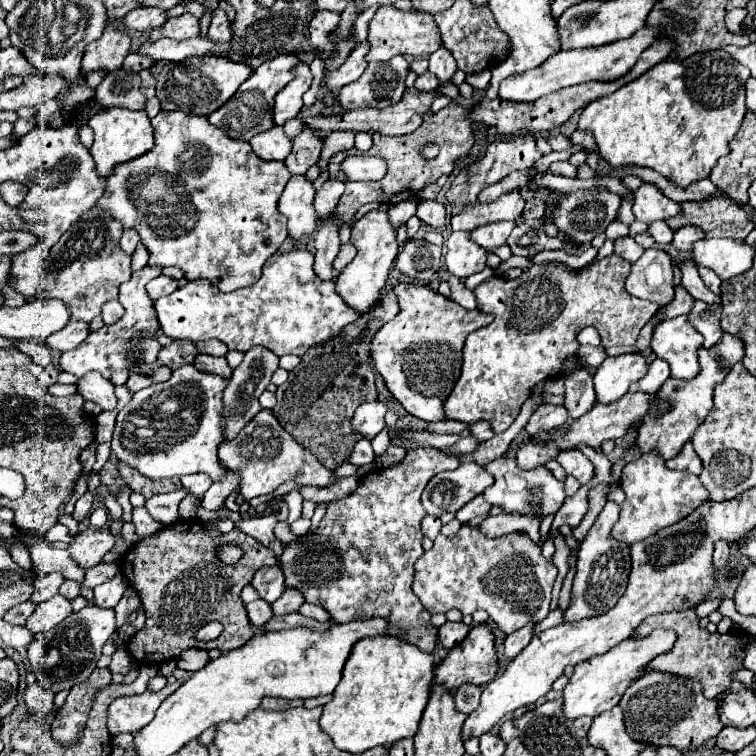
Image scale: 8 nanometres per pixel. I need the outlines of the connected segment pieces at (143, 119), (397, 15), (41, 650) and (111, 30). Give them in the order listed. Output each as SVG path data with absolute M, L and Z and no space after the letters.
M109 108L101 110L99 114L93 114L87 122L95 132L95 142L91 146L91 156L97 164L97 174L107 176L113 166L127 162L131 158L137 158L139 154L145 154L153 146L153 126L149 122L149 116L145 110L121 110L121 108Z
M381 6L369 22L369 52L367 62L373 60L391 60L395 54L403 56L429 56L441 46L441 36L433 16L423 12L399 12L393 6Z
M87 606L79 612L71 612L63 622L59 622L49 632L43 632L29 644L29 660L31 670L37 674L37 680L53 690L69 690L71 686L83 682L93 670L95 662L101 656L101 648L109 640L111 634L115 634L115 610L113 608L101 608L101 606Z
M109 24L103 30L103 36L91 44L87 44L83 62L81 62L81 74L83 78L91 72L105 70L105 72L115 72L121 68L125 56L129 54L131 38L125 34L123 28Z

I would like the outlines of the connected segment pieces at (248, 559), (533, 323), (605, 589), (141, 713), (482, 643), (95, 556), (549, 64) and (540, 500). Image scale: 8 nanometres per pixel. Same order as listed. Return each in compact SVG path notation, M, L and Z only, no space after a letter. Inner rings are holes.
M197 518L193 520L181 520L175 522L167 528L161 530L161 534L149 542L139 542L135 546L131 546L131 550L125 554L125 558L121 560L121 572L127 576L129 586L139 594L141 598L141 606L145 610L145 628L141 632L137 632L131 640L129 640L129 654L133 656L133 660L137 662L155 662L161 664L163 660L171 660L175 656L179 656L183 650L187 648L219 648L223 652L235 650L239 646L243 646L245 642L251 640L253 636L253 626L247 618L245 612L245 604L241 600L241 590L251 584L255 572L265 568L265 566L273 566L277 564L275 553L271 548L263 546L261 542L257 542L253 536L245 536L244 533L234 528L230 532L223 534L220 540L211 540L207 536L207 532L203 530L203 526L199 524ZM221 544L237 544L243 550L243 558L237 564L225 564L217 558L217 550ZM209 622L221 622L223 624L223 632L219 634L219 638L215 640L197 640L195 634L201 626L209 624Z
M611 254L603 260L593 262L593 266L587 272L581 272L581 276L575 272L565 272L561 266L537 264L527 268L515 280L491 276L485 282L481 282L473 290L477 296L477 308L485 314L493 314L495 320L489 326L479 328L467 336L463 348L461 376L453 386L449 398L445 400L445 418L459 420L469 426L479 420L487 420L495 434L507 430L517 418L521 404L527 400L529 390L541 380L559 376L561 362L569 356L575 356L579 348L577 334L587 326L599 330L605 348L633 346L639 336L639 330L651 320L659 306L647 300L639 300L623 290L623 282L629 274L629 268L631 264L627 260Z
M607 500L603 512L587 532L585 540L581 542L579 548L579 560L577 560L577 574L573 580L573 594L571 594L571 604L563 612L567 622L573 620L583 620L591 618L595 614L607 612L615 602L621 598L627 586L627 578L631 572L631 556L629 556L629 546L625 542L617 542L611 538L611 528L619 520L619 504Z
M177 679L175 683L167 685L165 690L161 690L159 694L157 692L143 692L139 696L117 698L109 706L109 722L107 722L109 732L113 736L117 736L121 732L133 734L135 730L141 730L155 716L159 702L163 702L163 698L167 698L177 691L183 683L183 679Z
M485 624L483 626L475 626L467 634L467 638L459 646L451 648L447 658L439 666L435 666L435 670L433 670L433 684L431 686L441 684L445 690L455 690L463 682L471 682L471 684L483 686L483 684L487 684L487 682L491 682L495 678L497 668L499 666L497 666L497 654L495 654L491 630Z
M87 528L73 536L73 540L67 544L67 552L71 558L83 568L97 566L101 558L111 550L113 536L107 528Z
M643 28L643 30L635 32L631 38L625 38L621 42L613 42L613 44L607 44L607 46L579 48L579 50L569 50L569 52L561 50L533 70L507 76L499 86L499 98L509 100L509 102L535 102L537 98L547 96L551 92L557 92L561 88L567 88L567 86L575 86L575 84L583 84L583 82L613 82L613 80L619 80L637 64L641 52L655 42L655 34L657 34L657 30Z
M501 456L501 458L493 460L493 462L489 462L485 468L493 474L495 482L493 482L493 486L489 486L483 492L483 498L491 506L499 506L505 512L529 514L531 512L531 506L533 506L533 512L537 512L537 514L541 514L545 518L549 514L555 514L559 510L559 506L563 504L563 500L565 500L563 482L559 482L551 474L551 470L547 470L545 466L537 466L533 470L523 470L523 468L517 466L515 458Z

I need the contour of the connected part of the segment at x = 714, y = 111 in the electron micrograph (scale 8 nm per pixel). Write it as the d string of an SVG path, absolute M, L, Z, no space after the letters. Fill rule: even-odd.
M709 50L705 54L693 54L691 58L687 58L687 62L659 62L655 68L647 70L637 80L621 86L611 96L603 96L603 98L597 98L591 104L587 104L583 108L583 112L581 112L577 128L579 130L589 130L595 136L595 142L599 146L599 152L601 152L603 160L607 160L611 166L641 166L641 168L651 168L651 170L659 172L661 176L665 176L669 182L675 182L677 186L683 188L683 186L689 186L695 180L707 178L711 168L717 164L717 160L729 152L727 144L735 136L735 132L739 130L739 124L741 124L741 120L745 116L745 110L747 110L747 106L745 106L745 80L747 80L747 76L749 76L749 70L745 66L741 66L737 60L733 60L725 50Z

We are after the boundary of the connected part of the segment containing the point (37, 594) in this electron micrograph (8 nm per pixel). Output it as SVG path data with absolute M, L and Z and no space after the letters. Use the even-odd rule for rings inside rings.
M53 572L53 574L45 574L45 576L39 576L33 584L33 594L31 594L31 600L35 604L43 604L45 600L53 598L57 592L59 592L59 586L63 584L63 576L59 572Z

